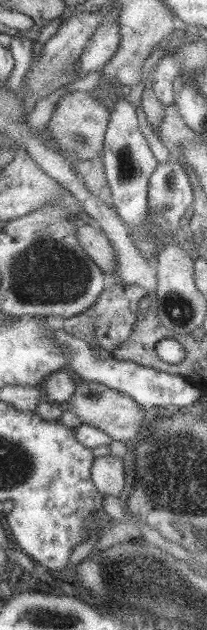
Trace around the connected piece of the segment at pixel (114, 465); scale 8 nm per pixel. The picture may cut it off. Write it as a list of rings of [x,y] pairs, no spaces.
[[[107,454],[98,456],[91,463],[90,474],[93,485],[100,494],[119,496],[125,487],[121,458]]]

